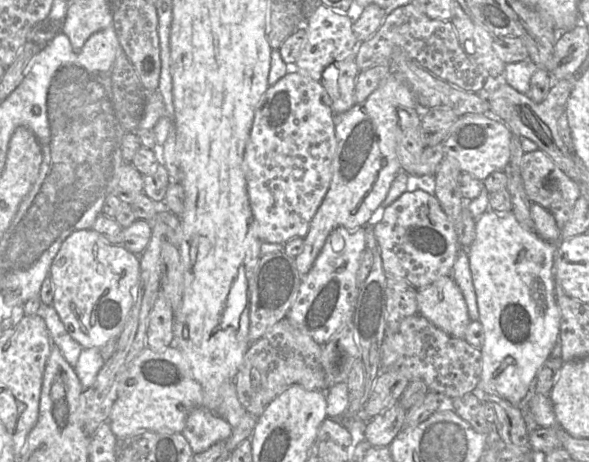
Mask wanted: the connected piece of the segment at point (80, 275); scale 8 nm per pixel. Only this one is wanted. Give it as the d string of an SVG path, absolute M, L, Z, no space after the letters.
M85 229L73 232L68 236L62 243L57 255L55 256L51 269L50 277L54 284L54 298L53 307L58 313L65 329L69 335L82 346L83 349L90 348L101 348L110 339L117 338L122 330L124 329L127 320L129 318L130 312L135 302L136 289L138 288L140 281L140 258L138 255L126 250L118 244L112 244L103 235L92 229Z

